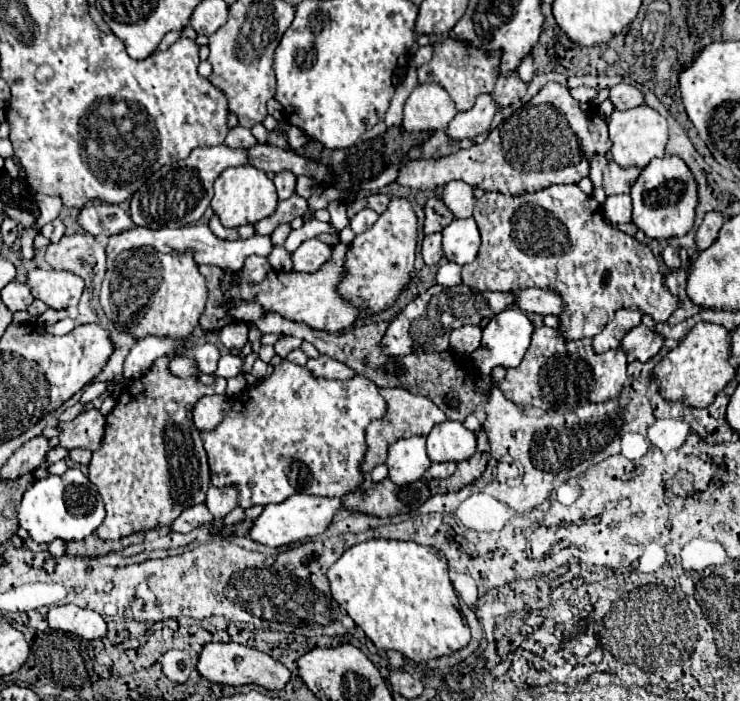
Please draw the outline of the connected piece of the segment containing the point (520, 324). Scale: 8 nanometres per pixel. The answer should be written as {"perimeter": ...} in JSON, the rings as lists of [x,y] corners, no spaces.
{"perimeter":[[[511,307],[511,309],[505,309],[503,313],[495,315],[489,325],[483,329],[483,345],[471,353],[471,361],[475,365],[475,369],[481,373],[481,375],[491,375],[491,369],[495,365],[503,365],[505,369],[513,369],[521,363],[525,351],[529,349],[529,341],[531,341],[531,333],[533,333],[533,323],[531,319],[527,317],[525,311],[521,311],[519,307]]]}

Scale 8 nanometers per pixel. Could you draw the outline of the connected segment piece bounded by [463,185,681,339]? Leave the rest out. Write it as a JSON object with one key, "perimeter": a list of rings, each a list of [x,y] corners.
{"perimeter":[[[551,185],[547,189],[521,195],[485,193],[475,203],[473,219],[481,231],[481,249],[471,265],[463,265],[463,283],[477,291],[519,291],[527,287],[549,287],[561,293],[565,311],[559,315],[559,331],[565,339],[595,337],[621,307],[641,309],[643,313],[649,313],[655,323],[659,323],[667,321],[677,305],[681,305],[681,299],[673,297],[673,293],[665,289],[665,277],[659,271],[659,263],[651,249],[639,243],[635,237],[609,227],[603,219],[601,205],[591,195],[583,193],[579,185]]]}

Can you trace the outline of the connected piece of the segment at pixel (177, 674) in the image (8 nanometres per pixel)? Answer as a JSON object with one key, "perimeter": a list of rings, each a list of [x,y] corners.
{"perimeter":[[[167,651],[161,657],[161,665],[163,665],[163,673],[175,681],[175,683],[185,683],[189,679],[189,673],[193,669],[191,657],[187,651]]]}

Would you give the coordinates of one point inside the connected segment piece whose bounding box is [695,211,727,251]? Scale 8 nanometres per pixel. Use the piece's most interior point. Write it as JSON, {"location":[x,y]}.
{"location":[709,231]}

